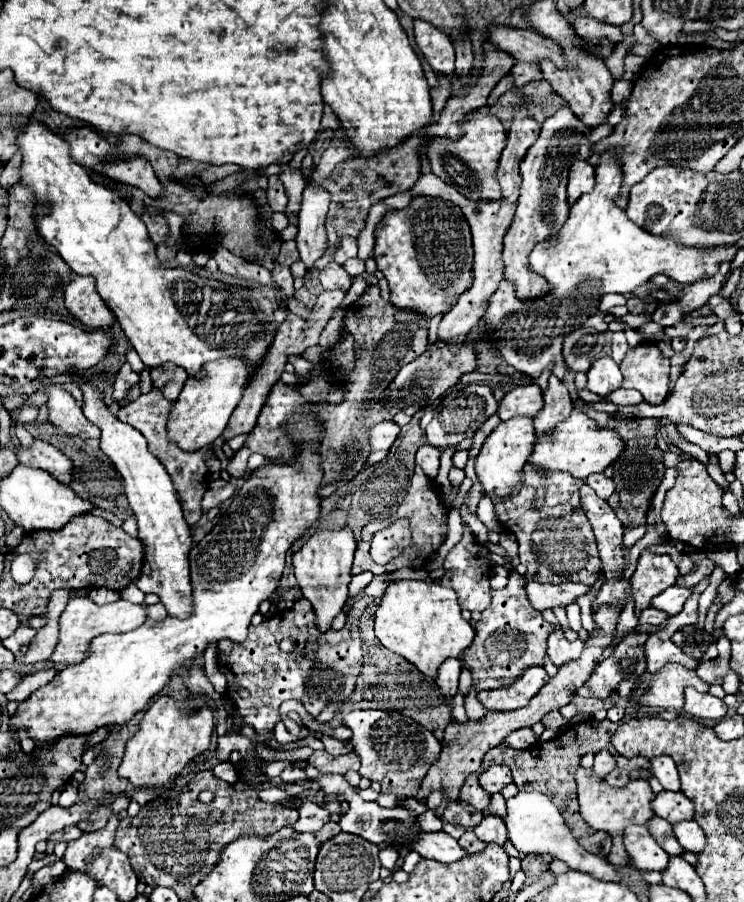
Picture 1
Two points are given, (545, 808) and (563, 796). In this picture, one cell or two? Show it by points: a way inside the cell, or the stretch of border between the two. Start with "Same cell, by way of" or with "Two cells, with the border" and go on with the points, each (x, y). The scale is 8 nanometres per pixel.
Two cells, with the border (520, 791), (538, 791), (549, 796), (550, 800), (553, 800), (554, 804), (560, 809), (565, 823), (572, 831), (578, 844), (585, 848)

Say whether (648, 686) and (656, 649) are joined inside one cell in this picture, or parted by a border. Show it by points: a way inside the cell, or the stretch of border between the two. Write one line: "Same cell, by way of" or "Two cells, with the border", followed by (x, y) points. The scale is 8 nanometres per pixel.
Two cells, with the border (650, 674), (657, 674), (664, 666), (667, 666), (669, 663), (678, 663), (682, 666), (685, 666), (687, 669), (695, 670)

